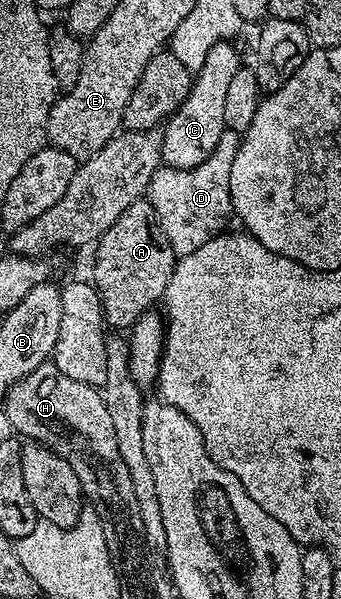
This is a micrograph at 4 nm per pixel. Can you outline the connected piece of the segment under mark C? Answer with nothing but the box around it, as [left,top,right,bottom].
[162,40,243,169]

